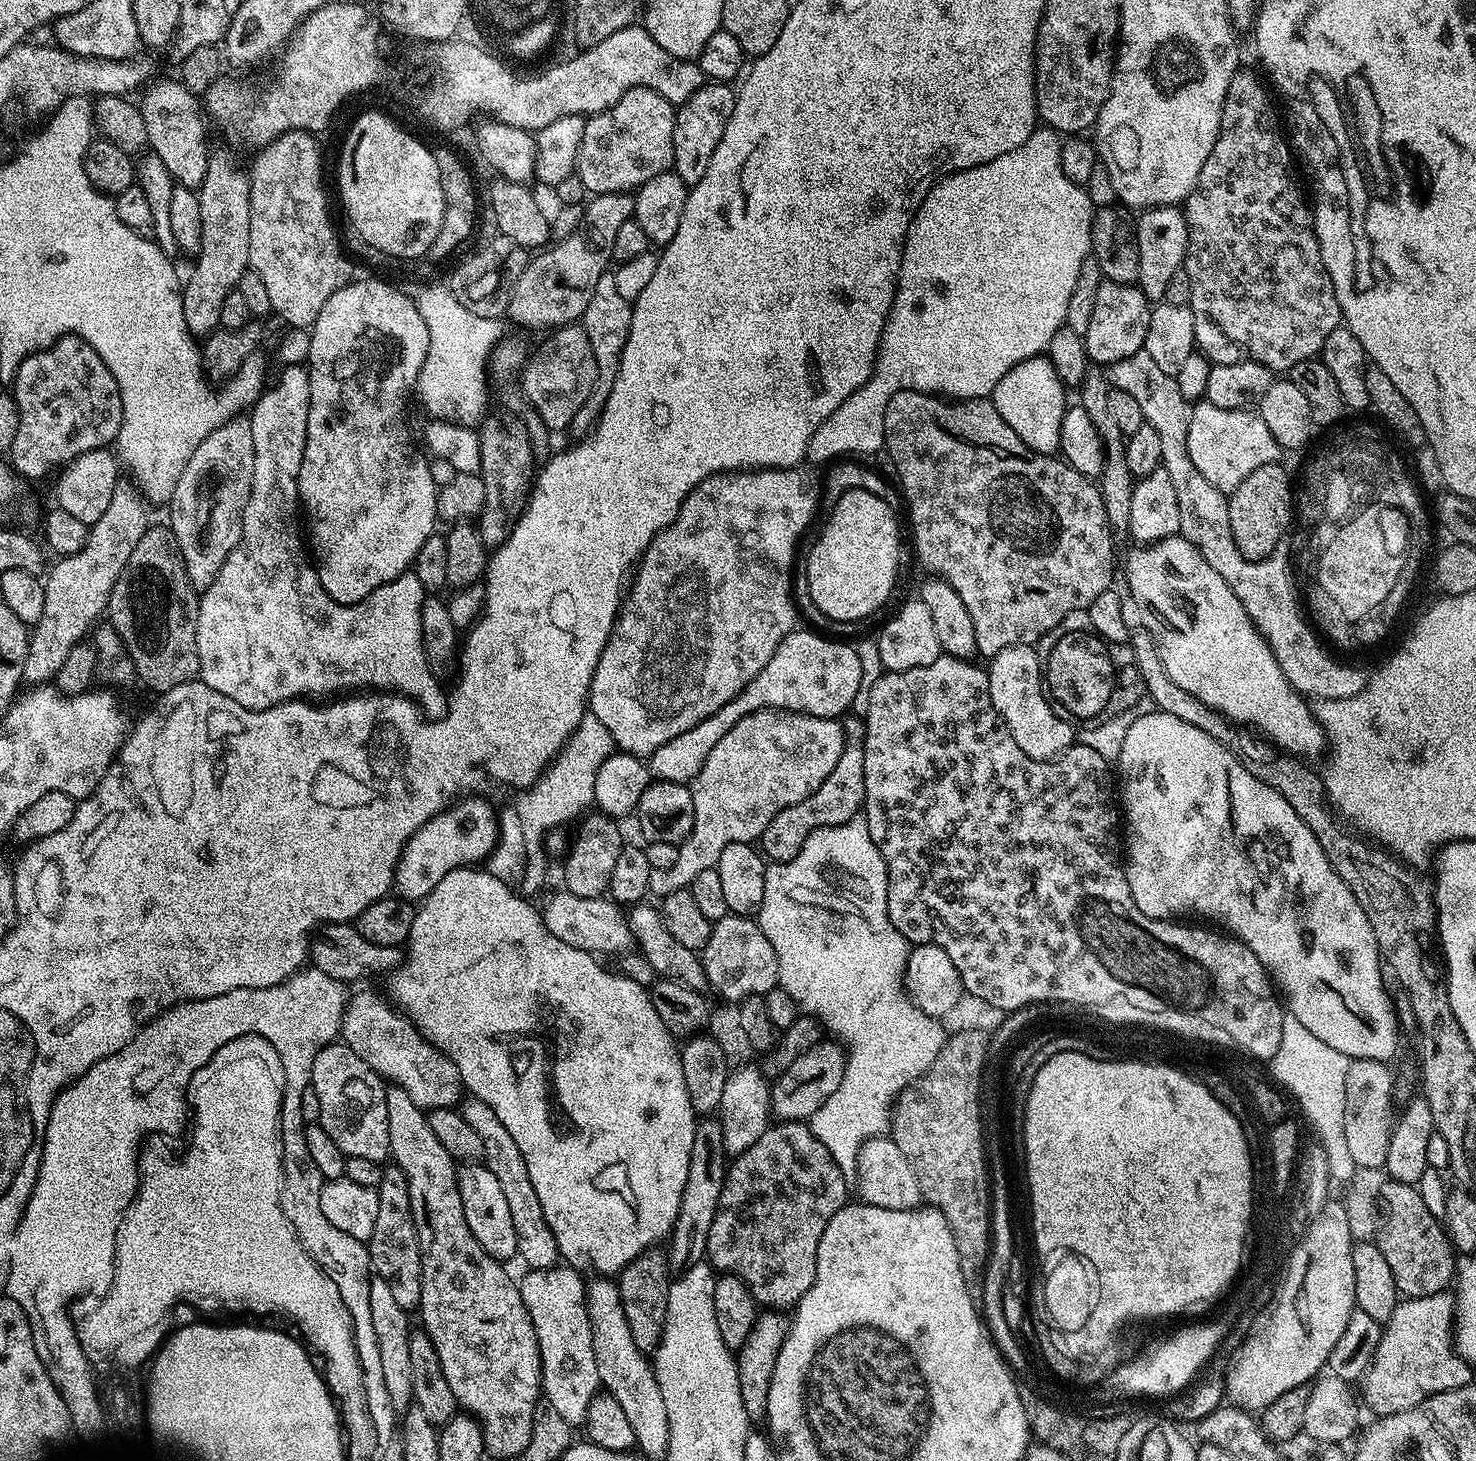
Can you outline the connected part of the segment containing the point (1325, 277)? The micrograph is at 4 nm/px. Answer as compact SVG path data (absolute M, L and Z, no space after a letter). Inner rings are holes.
M1238 70L1234 74L1234 78L1230 78L1230 86L1226 90L1224 95L1224 105L1222 106L1222 118L1220 119L1220 133L1218 138L1214 142L1214 150L1210 150L1210 158L1206 158L1206 166L1202 166L1202 174L1198 174L1198 182L1194 186L1194 190L1188 195L1186 203L1183 205L1182 211L1186 222L1188 223L1188 249L1184 255L1184 266L1183 272L1190 274L1190 298L1196 304L1196 308L1203 309L1204 312L1211 313L1212 316L1216 317L1216 320L1223 325L1223 329L1228 332L1229 336L1235 337L1236 340L1243 341L1244 344L1252 350L1251 359L1257 360L1262 366L1266 366L1273 372L1273 374L1288 374L1294 366L1298 366L1298 362L1303 360L1313 359L1320 351L1324 345L1324 339L1330 334L1330 330L1341 327L1342 317L1340 314L1340 307L1338 307L1338 298L1334 294L1334 286L1330 282L1330 274L1326 270L1326 266L1322 262L1322 250L1318 246L1318 238L1316 237L1316 222L1314 219L1313 209L1310 207L1309 201L1306 199L1306 192L1300 189L1300 184L1296 181L1296 172L1292 169L1292 160L1294 164L1294 152L1290 147L1289 141L1286 139L1286 132L1280 129L1280 120L1276 117L1276 108L1272 105L1272 100L1268 97L1269 89L1266 87L1265 81L1255 76L1252 72L1244 72L1245 70Z

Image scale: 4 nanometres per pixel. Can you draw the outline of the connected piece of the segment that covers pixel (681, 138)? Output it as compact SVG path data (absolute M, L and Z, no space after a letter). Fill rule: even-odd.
M706 82L686 103L676 108L674 122L674 171L682 182L689 186L702 182L706 175L706 166L710 166L710 158L714 158L714 150L718 150L718 142L722 142L722 134L726 134L726 122L730 122L730 114L734 114L736 92L728 82Z

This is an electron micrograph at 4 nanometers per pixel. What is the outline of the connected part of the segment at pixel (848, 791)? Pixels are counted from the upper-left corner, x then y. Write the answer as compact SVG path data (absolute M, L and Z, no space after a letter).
M848 714L843 717L844 749L842 758L838 758L838 766L822 782L818 790L814 790L802 802L794 802L794 806L786 806L786 810L778 810L774 818L770 818L766 830L762 830L758 848L771 863L785 864L802 850L802 842L814 830L826 826L838 826L850 818L854 818L864 803L864 722L858 715Z

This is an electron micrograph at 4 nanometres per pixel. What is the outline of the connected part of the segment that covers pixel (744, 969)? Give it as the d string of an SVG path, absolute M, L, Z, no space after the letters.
M729 914L715 921L710 942L706 942L702 953L702 963L708 988L724 1000L739 1002L747 996L765 996L780 982L778 954L774 954L774 946L770 946L770 940L752 916Z

